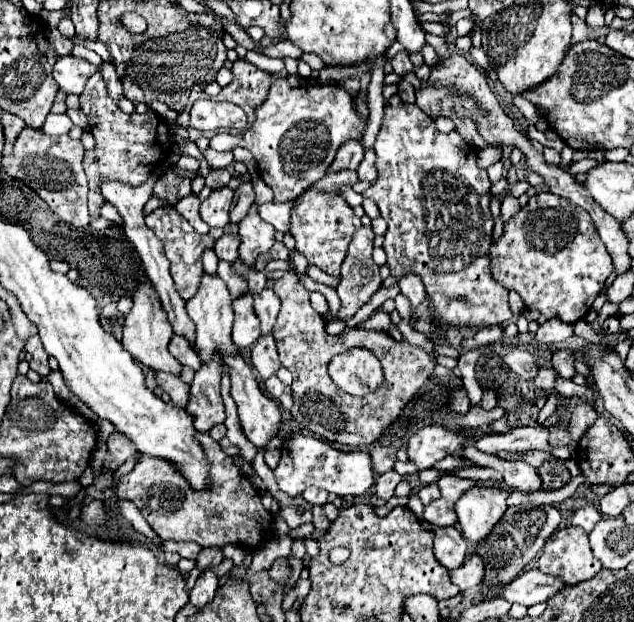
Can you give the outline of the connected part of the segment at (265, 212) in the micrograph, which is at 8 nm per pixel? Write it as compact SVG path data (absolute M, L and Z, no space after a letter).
M294 200L282 202L280 206L274 204L274 202L266 202L266 204L258 206L258 212L260 212L260 216L262 216L268 224L272 224L272 226L288 226L288 224L290 224L292 204L294 204Z

